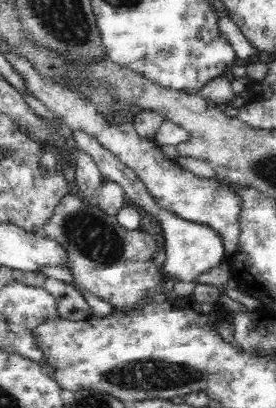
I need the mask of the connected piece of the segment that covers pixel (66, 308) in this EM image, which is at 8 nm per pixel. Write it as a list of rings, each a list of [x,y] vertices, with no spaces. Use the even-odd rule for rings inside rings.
[[[29,278],[29,284],[42,284],[47,291],[53,292],[57,296],[57,311],[60,312],[61,318],[69,321],[79,321],[89,319],[91,314],[91,305],[83,293],[65,281],[43,278]]]

